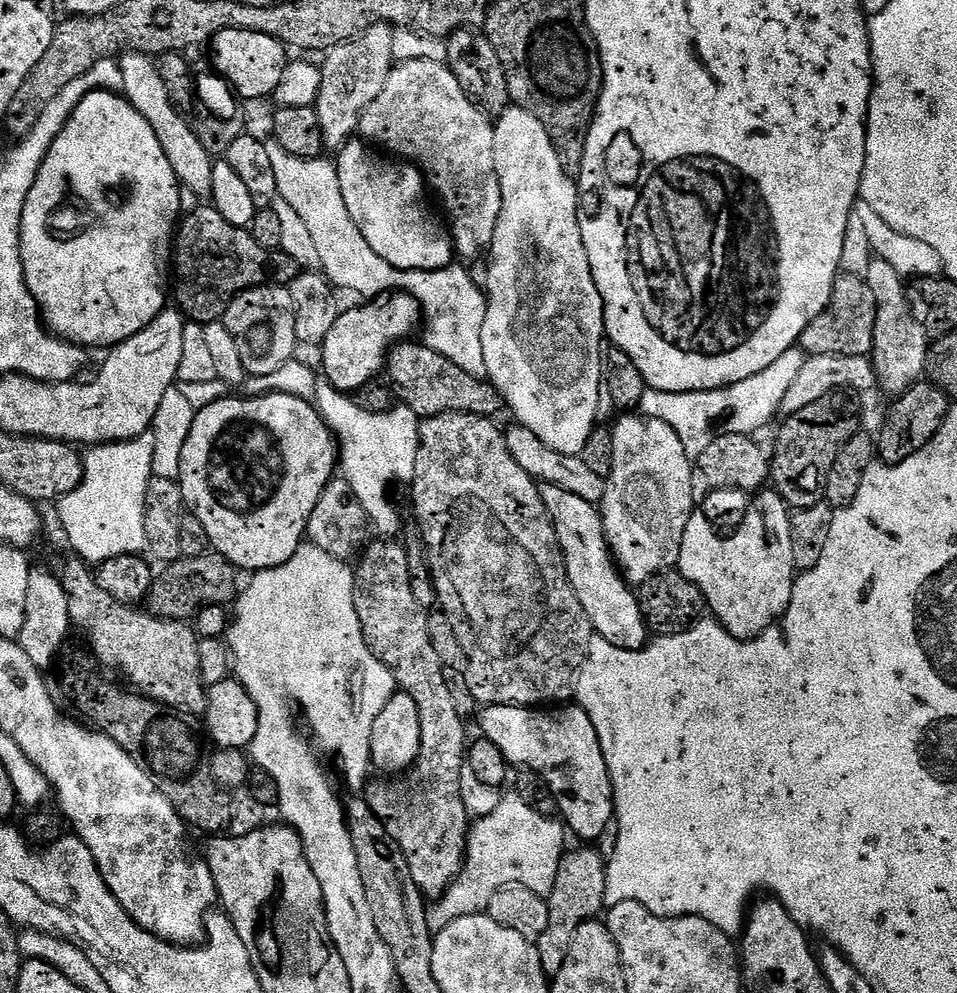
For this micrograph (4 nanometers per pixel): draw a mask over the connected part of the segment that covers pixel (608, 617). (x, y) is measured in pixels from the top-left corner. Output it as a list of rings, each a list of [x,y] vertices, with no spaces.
[[[554,486],[549,491],[550,494],[543,495],[544,507],[554,521],[554,536],[562,553],[566,577],[574,584],[587,621],[609,640],[613,649],[635,650],[645,647],[650,640],[650,628],[644,623],[637,593],[624,585],[623,578],[616,573],[617,565],[608,561],[610,553],[604,539],[600,508],[593,501],[583,500],[564,488]]]

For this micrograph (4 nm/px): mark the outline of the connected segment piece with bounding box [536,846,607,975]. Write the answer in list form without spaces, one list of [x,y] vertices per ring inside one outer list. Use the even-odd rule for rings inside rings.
[[[586,846],[584,850],[578,850],[566,855],[558,866],[558,872],[554,878],[554,886],[548,897],[546,906],[545,928],[536,938],[540,964],[547,974],[555,975],[565,961],[565,954],[571,935],[580,924],[591,919],[606,900],[607,895],[607,867],[605,857]]]

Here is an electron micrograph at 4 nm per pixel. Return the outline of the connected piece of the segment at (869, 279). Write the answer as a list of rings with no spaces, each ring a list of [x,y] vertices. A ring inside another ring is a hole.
[[[876,258],[876,268],[866,268],[866,285],[868,293],[876,304],[876,321],[874,322],[874,336],[872,338],[872,361],[879,377],[879,391],[884,391],[888,398],[897,398],[903,395],[911,386],[925,375],[928,367],[928,349],[930,347],[930,336],[923,332],[921,325],[912,317],[912,308],[908,304],[906,295],[906,284],[899,272],[888,272],[884,268],[887,261]]]

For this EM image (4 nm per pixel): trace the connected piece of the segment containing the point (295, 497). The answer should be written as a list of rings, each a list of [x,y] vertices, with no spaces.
[[[260,394],[245,395],[243,398],[239,398],[240,400],[234,399],[215,401],[193,417],[185,444],[181,447],[178,496],[186,505],[187,511],[192,511],[193,518],[204,527],[204,536],[212,543],[213,550],[218,555],[225,556],[234,567],[249,568],[249,573],[255,574],[263,572],[266,568],[276,568],[280,564],[285,564],[287,560],[291,560],[301,551],[300,539],[302,541],[305,539],[310,514],[326,487],[324,479],[331,474],[332,468],[334,472],[334,444],[323,423],[317,422],[318,424],[313,428],[308,420],[304,420],[300,424],[300,416],[296,413],[295,406],[286,400],[276,401],[272,396],[260,396]]]

